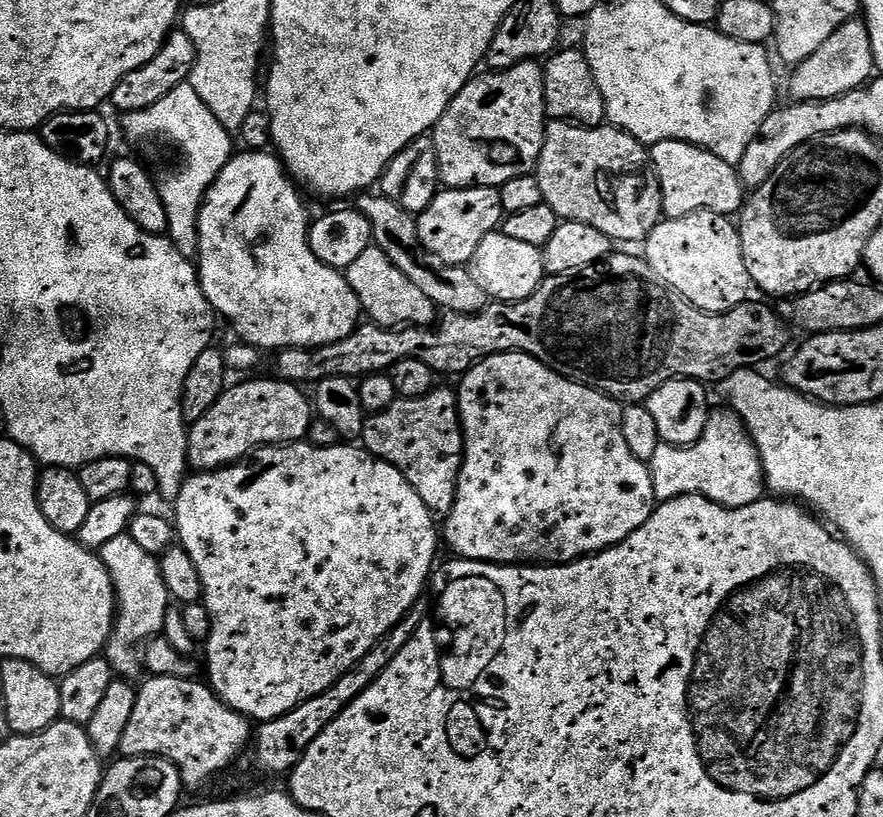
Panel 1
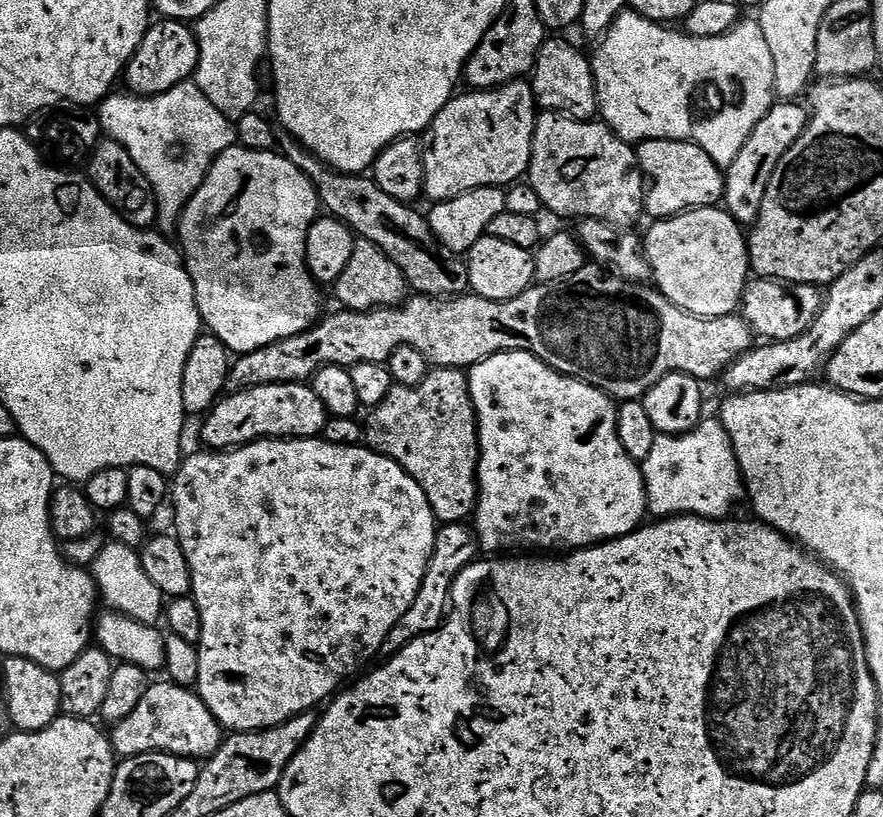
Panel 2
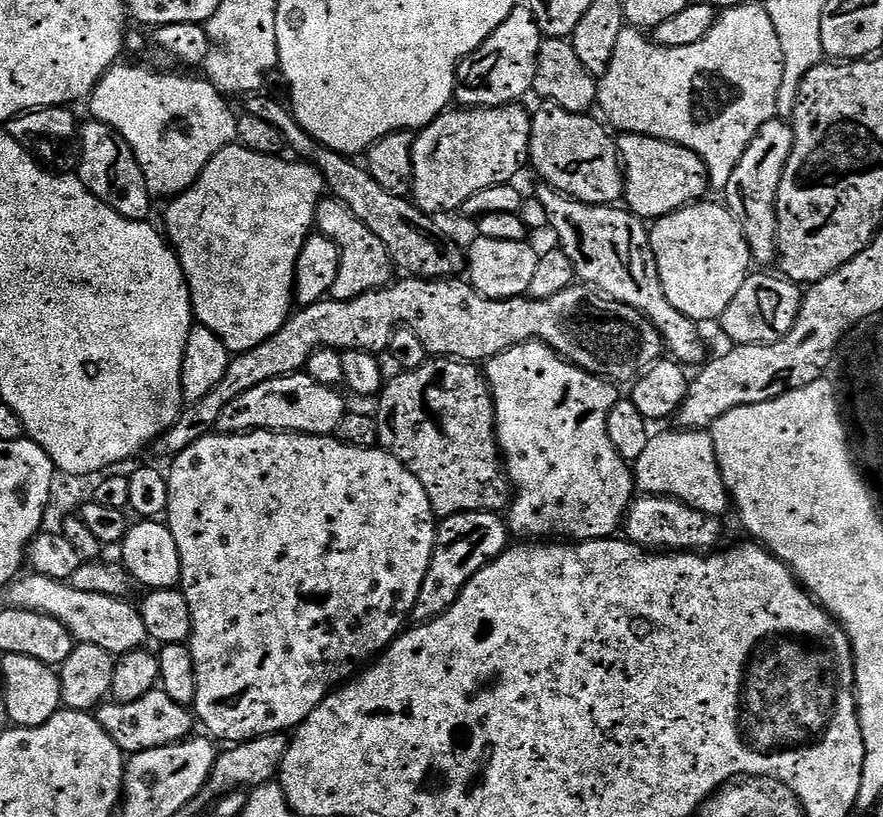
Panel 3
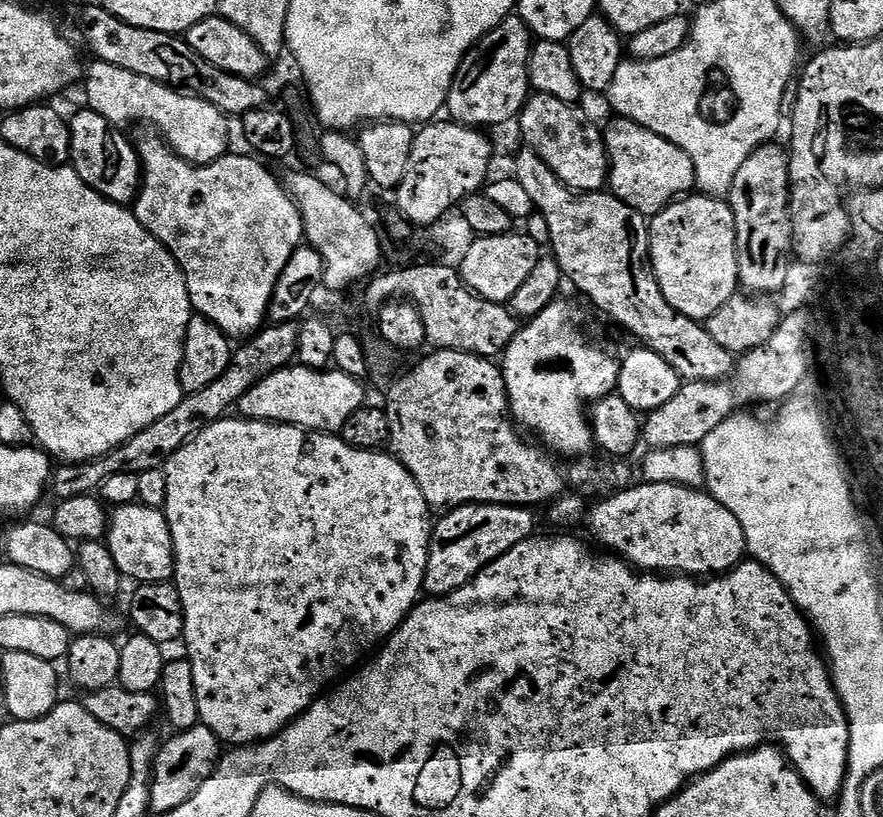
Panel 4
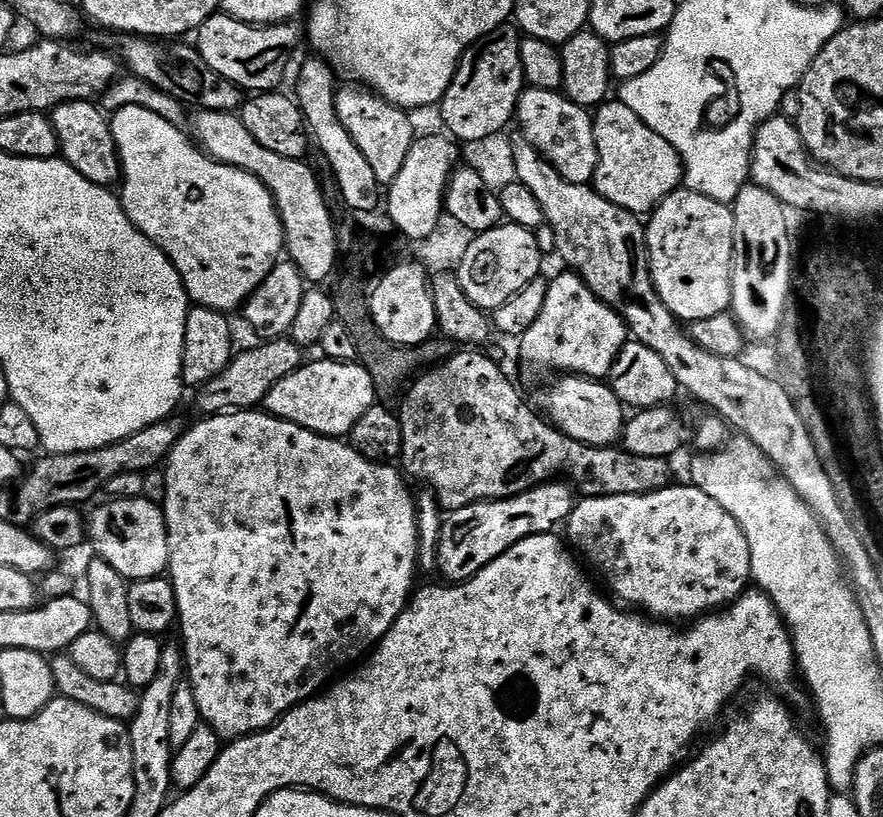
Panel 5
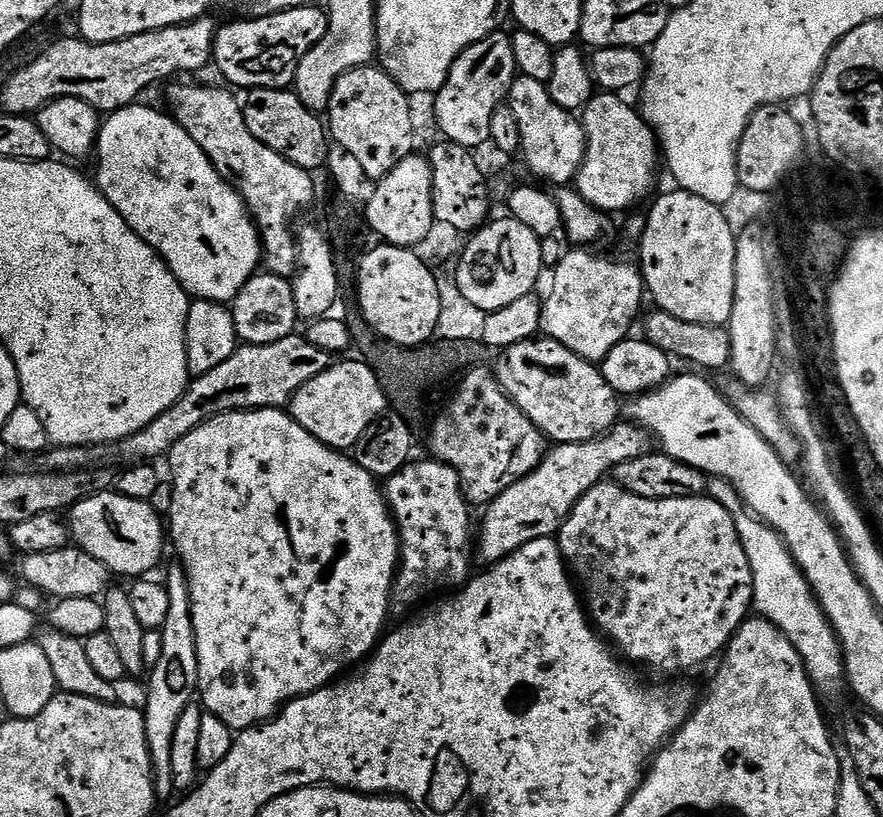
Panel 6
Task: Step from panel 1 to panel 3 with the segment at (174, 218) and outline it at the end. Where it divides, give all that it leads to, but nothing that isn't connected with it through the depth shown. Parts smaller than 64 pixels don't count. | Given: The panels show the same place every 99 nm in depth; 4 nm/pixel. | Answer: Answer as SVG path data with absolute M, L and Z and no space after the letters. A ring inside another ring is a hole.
M124 63L113 64L88 97L86 107L92 111L91 119L101 120L106 126L122 134L138 166L142 166L146 186L153 198L181 196L199 178L202 170L206 170L214 154L237 143L237 113L232 113L232 108L228 105L231 103L224 93L219 92L206 78L195 80L192 76L163 76L160 72L151 72L148 68L135 68L132 64Z

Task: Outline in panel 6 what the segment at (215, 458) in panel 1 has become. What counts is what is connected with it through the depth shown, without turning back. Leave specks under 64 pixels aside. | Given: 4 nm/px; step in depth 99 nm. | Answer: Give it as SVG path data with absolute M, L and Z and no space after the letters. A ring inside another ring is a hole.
M359 358L333 362L329 368L322 370L318 378L310 378L306 386L302 386L292 395L286 405L286 411L293 420L302 426L318 442L328 448L337 450L355 449L358 438L366 434L366 430L378 417L385 415L389 402L384 396L382 386L370 370L370 366Z

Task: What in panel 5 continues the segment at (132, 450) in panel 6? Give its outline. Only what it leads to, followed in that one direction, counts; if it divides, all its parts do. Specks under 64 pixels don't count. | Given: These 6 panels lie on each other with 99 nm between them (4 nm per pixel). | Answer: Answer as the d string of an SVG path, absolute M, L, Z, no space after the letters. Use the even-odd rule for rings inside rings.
M281 338L257 343L257 348L248 348L245 352L237 351L232 361L209 384L195 393L196 408L205 417L219 416L233 410L252 410L263 405L266 394L282 382L294 370L305 363L306 356L300 345L291 338ZM304 355L304 356L303 356Z

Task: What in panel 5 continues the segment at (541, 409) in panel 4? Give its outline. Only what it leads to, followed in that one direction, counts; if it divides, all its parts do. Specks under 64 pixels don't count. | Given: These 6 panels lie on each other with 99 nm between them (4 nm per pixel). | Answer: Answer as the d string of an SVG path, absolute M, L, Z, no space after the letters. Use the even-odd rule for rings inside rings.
M564 270L561 276L551 277L546 302L542 305L542 314L526 330L524 336L519 337L520 356L532 368L549 368L552 374L575 374L589 378L604 378L611 373L618 354L629 343L630 333L620 313L606 302L602 302L592 293L590 286L582 277L571 270Z

